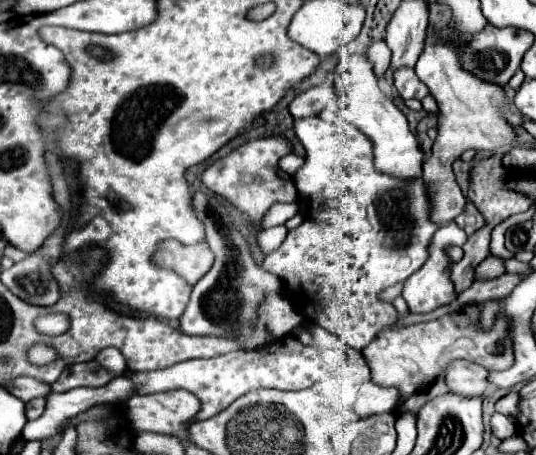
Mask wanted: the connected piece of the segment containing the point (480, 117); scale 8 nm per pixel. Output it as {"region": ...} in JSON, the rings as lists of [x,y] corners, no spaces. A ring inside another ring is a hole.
{"region":[[[428,25],[424,51],[414,71],[420,77],[420,81],[428,85],[430,95],[438,103],[438,137],[434,141],[430,159],[424,163],[424,179],[426,185],[432,187],[430,189],[432,221],[448,223],[460,213],[464,213],[468,203],[468,197],[460,191],[452,173],[452,163],[456,161],[456,157],[460,157],[466,149],[476,149],[476,151],[504,149],[506,145],[516,141],[518,133],[504,117],[504,111],[510,107],[504,87],[494,83],[484,83],[484,79],[466,71],[460,59],[456,57],[456,51],[444,43],[444,39],[436,33],[432,25]]]}

